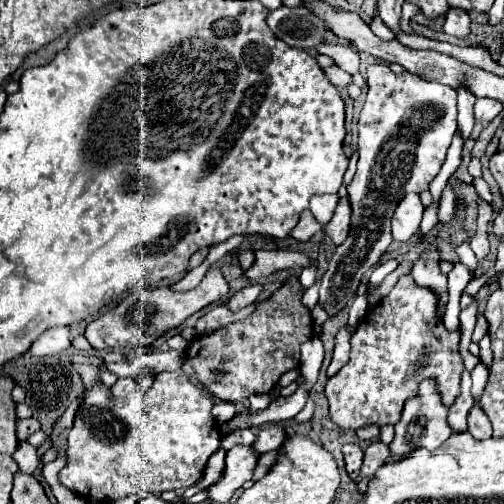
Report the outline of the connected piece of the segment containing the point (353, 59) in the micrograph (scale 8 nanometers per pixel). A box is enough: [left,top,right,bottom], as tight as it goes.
[318,46,360,74]

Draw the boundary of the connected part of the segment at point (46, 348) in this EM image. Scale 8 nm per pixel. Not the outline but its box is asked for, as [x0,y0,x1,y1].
[30,328,70,356]

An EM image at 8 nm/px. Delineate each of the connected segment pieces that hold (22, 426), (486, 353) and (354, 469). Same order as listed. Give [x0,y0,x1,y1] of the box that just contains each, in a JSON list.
[[16,418,40,440],[480,334,492,368],[342,444,362,480]]

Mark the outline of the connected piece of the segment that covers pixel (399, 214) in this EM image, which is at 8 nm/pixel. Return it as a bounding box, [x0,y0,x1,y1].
[392,194,424,242]

